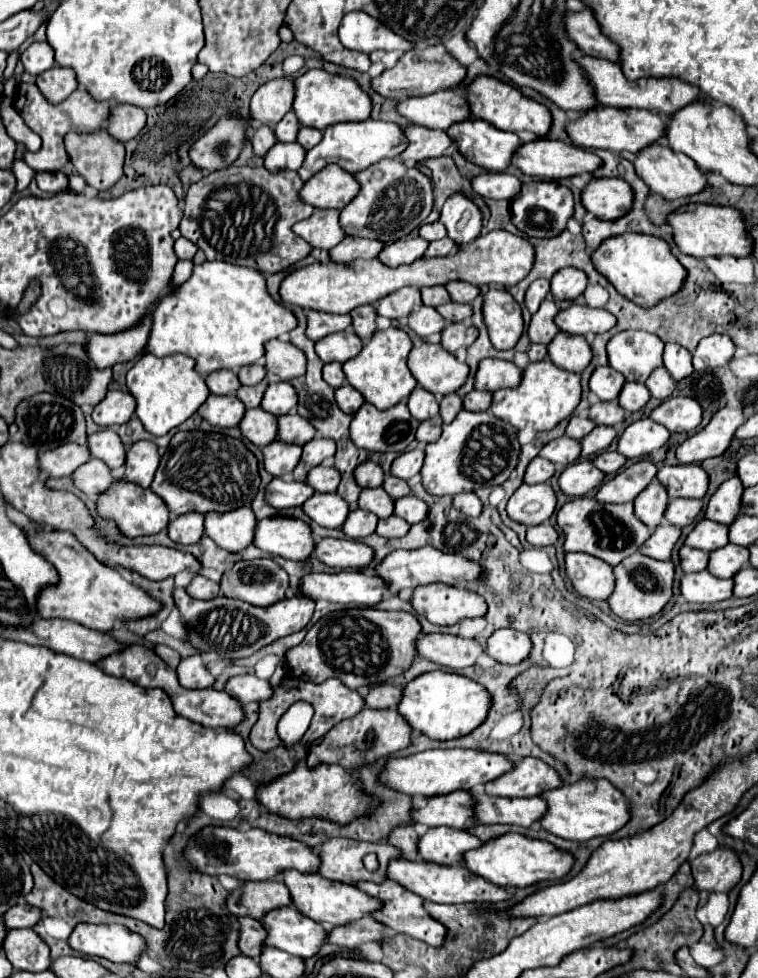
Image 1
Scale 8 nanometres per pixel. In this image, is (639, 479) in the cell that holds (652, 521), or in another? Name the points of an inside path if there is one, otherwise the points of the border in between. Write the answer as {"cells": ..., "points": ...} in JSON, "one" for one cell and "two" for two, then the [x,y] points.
{"cells":"two","points":[[634,502],[637,498],[637,495],[639,495],[641,491],[644,491],[653,482],[653,479],[656,478]]}

